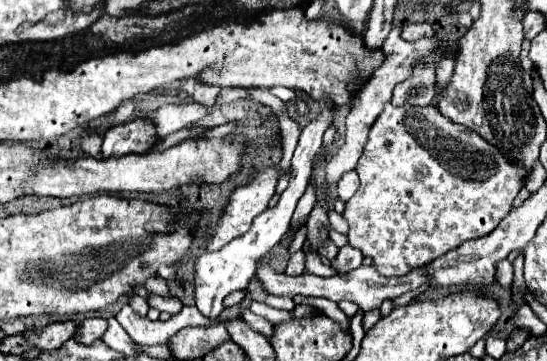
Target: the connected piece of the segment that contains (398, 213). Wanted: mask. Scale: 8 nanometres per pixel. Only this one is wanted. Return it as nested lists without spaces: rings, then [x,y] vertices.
[[[390,103],[370,129],[356,173],[360,175],[360,187],[346,203],[344,211],[350,225],[348,241],[352,247],[360,249],[364,257],[370,257],[384,277],[398,277],[408,269],[424,267],[464,241],[492,233],[508,215],[512,201],[520,191],[520,179],[526,175],[518,163],[510,163],[470,127],[446,119],[432,105],[392,107]]]

